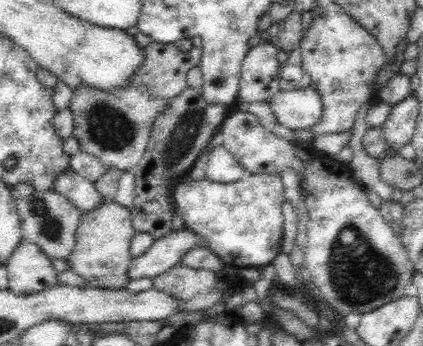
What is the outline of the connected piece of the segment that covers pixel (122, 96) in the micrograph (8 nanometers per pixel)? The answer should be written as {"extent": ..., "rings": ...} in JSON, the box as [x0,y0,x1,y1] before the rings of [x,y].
{"extent":[69,41,202,171],"rings":[[[150,41],[143,49],[141,65],[129,76],[129,81],[120,90],[95,90],[80,86],[73,90],[69,109],[73,114],[72,136],[78,139],[80,151],[87,152],[107,168],[128,171],[144,156],[150,132],[168,102],[187,87],[187,72],[199,66],[202,47],[183,51],[174,43]]]}

